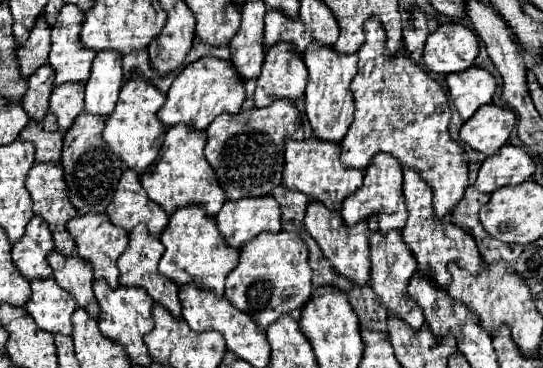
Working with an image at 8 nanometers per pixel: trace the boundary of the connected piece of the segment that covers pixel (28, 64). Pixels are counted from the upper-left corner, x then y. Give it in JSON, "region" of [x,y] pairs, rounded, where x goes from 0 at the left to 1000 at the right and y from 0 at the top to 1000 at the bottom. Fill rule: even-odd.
{"region":[[[81,43],[63,65],[52,109],[33,136],[33,174],[44,212],[63,201],[77,174],[88,168],[92,147],[92,65]]]}

